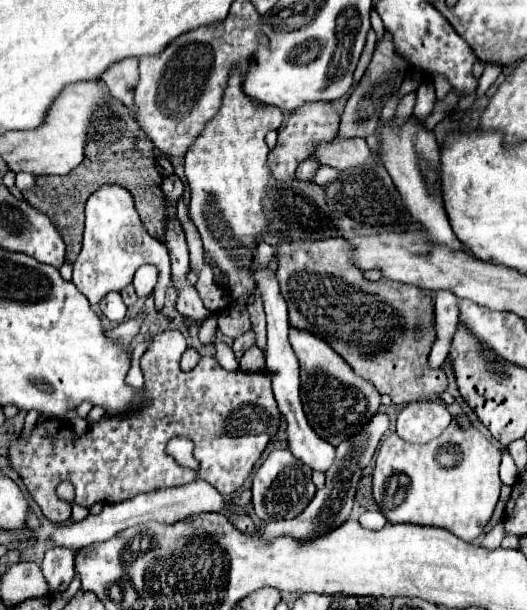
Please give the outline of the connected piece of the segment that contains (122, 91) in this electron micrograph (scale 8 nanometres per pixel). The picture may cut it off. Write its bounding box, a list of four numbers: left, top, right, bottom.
[102,58,138,110]

